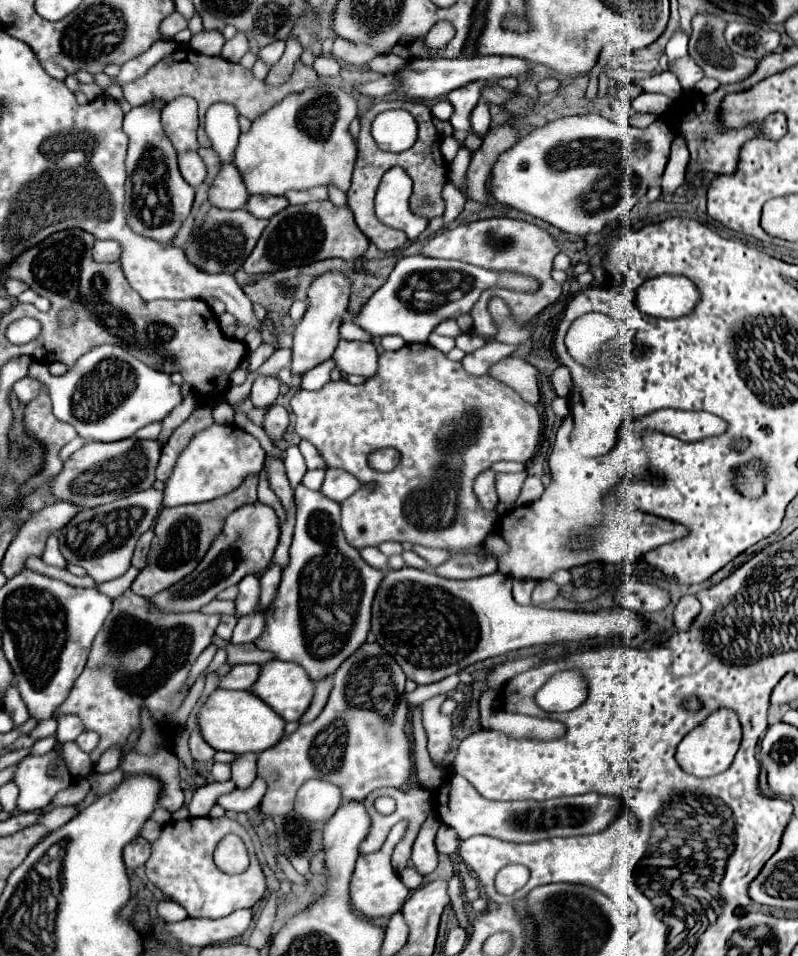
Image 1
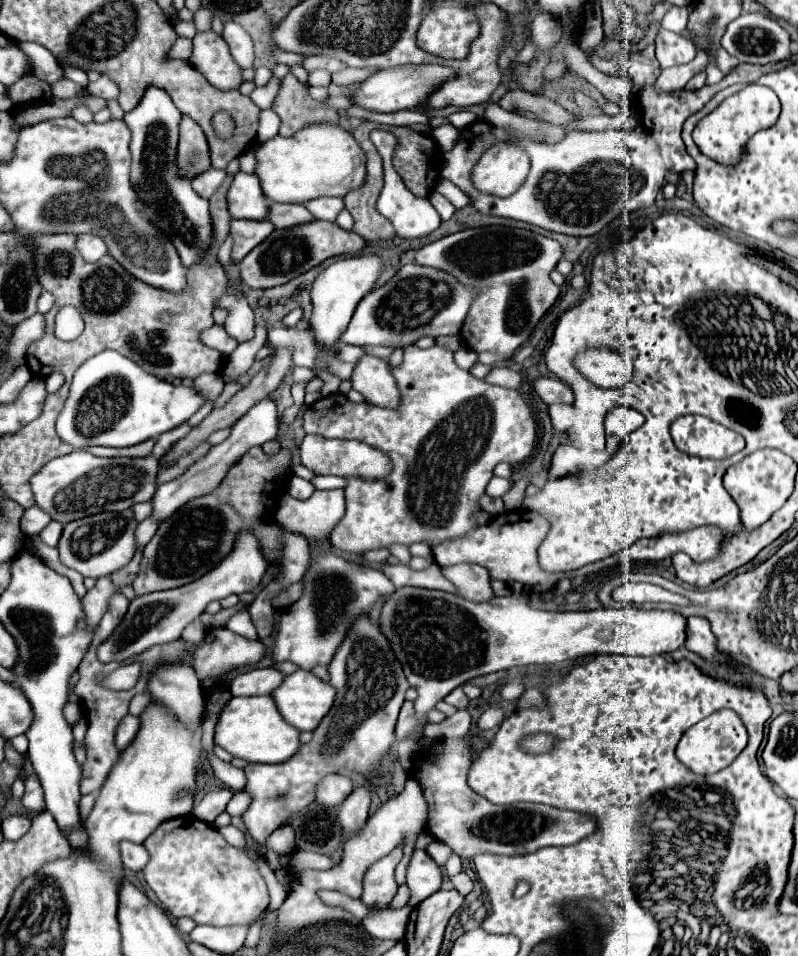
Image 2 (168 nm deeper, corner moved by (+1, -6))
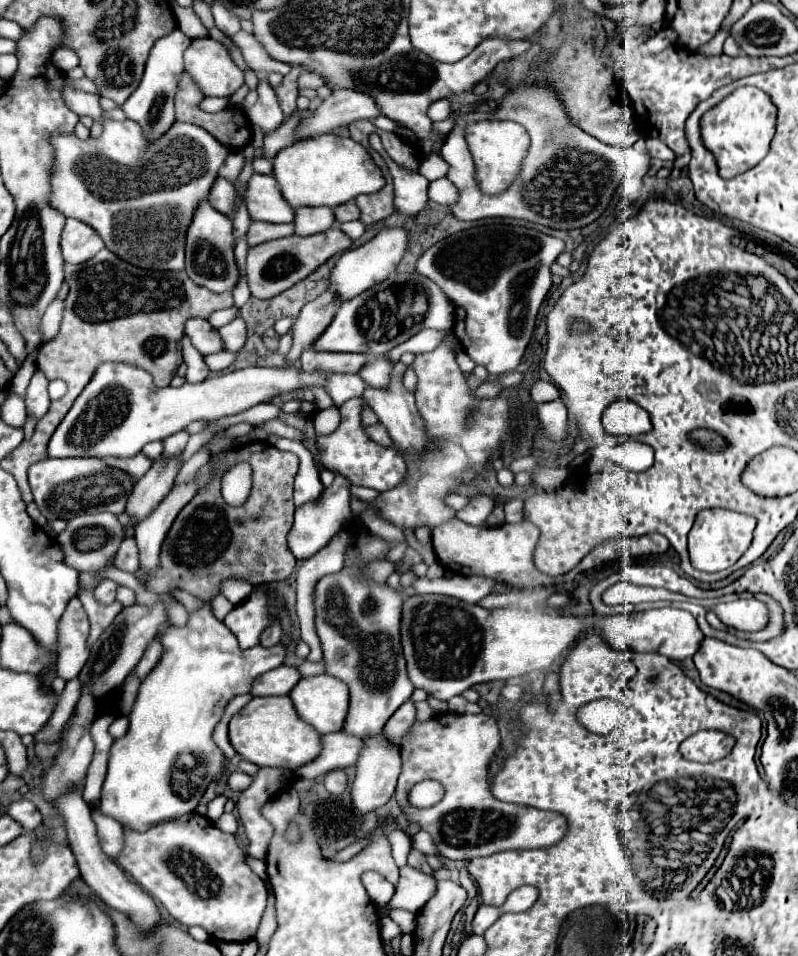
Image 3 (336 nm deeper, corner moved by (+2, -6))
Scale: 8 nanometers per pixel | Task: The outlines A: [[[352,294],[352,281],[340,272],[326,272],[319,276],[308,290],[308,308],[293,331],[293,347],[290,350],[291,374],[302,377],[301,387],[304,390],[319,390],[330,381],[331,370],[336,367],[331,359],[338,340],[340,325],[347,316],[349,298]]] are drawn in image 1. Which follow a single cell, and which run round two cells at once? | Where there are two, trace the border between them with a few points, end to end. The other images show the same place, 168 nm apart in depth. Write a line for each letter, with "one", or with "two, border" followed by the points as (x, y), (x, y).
A: two, border (330, 359), (315, 365), (302, 377)

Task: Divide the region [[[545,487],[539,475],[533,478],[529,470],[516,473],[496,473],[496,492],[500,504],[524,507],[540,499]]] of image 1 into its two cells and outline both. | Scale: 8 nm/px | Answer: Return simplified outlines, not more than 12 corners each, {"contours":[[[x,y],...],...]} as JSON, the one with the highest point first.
{"contours":[[[496,473],[501,505],[514,506],[529,473]],[[533,473],[521,487],[514,506],[527,506],[540,499],[545,487]]]}

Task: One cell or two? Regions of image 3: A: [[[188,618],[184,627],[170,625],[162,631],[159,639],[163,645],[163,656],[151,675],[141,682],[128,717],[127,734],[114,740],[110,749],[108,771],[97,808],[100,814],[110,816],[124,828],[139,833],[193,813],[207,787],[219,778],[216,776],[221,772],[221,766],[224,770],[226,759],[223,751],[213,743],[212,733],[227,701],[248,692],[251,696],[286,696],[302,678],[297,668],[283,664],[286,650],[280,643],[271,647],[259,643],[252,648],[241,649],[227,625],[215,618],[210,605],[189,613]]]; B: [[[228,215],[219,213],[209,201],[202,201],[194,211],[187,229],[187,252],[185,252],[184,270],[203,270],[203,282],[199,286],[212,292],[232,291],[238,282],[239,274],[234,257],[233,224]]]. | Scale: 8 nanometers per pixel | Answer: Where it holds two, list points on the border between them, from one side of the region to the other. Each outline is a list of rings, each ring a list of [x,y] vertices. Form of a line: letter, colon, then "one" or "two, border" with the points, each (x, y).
A: two, border (283, 665), (278, 665), (261, 673), (251, 683), (250, 691)
B: one

